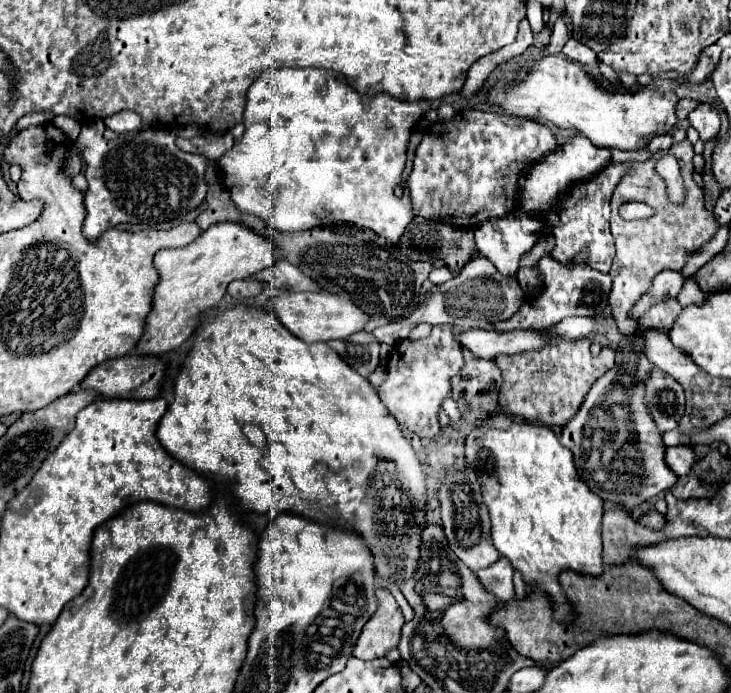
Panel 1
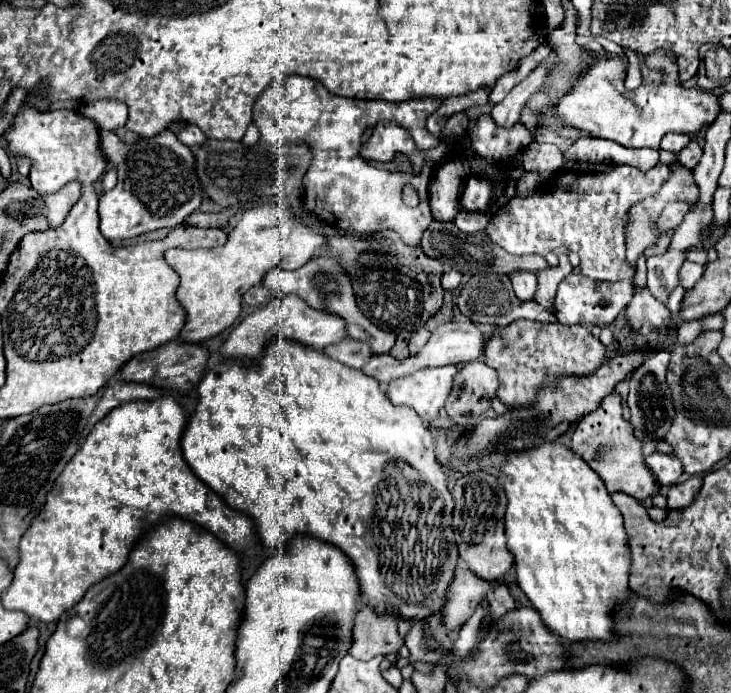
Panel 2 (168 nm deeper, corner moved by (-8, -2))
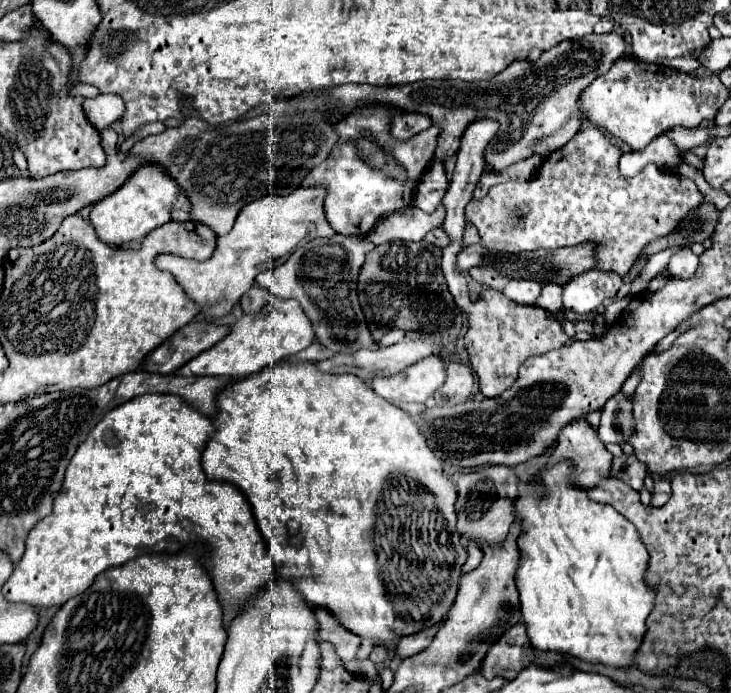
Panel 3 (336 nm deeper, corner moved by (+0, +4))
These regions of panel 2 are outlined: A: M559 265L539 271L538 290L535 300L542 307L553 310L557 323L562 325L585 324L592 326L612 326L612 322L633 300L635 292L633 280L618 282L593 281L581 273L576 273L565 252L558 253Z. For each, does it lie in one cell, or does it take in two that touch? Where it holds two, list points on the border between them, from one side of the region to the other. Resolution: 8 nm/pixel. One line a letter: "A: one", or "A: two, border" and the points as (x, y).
A: two, border (573, 271), (570, 271), (558, 284), (554, 296), (553, 309)

